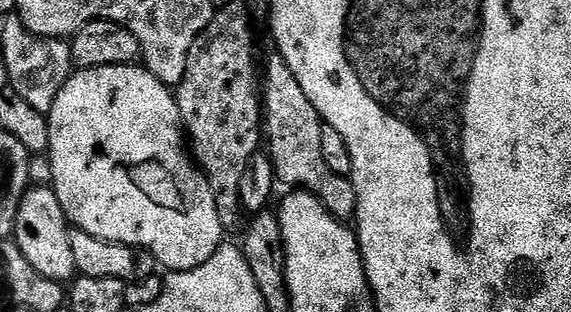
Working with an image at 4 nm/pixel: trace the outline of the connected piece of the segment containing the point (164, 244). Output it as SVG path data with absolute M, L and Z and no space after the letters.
M139 63L123 64L122 66L102 66L101 68L82 68L73 71L62 86L52 109L47 112L50 142L46 153L52 161L54 178L52 191L56 193L58 202L62 202L62 210L75 227L86 234L94 234L94 238L102 238L106 242L128 244L132 248L145 248L157 262L157 265L173 272L191 272L193 268L202 266L219 250L226 236L226 229L218 218L218 206L214 202L214 194L208 185L208 177L200 171L186 147L186 133L182 127L180 111L176 105L175 95L169 85L161 82L153 72Z

